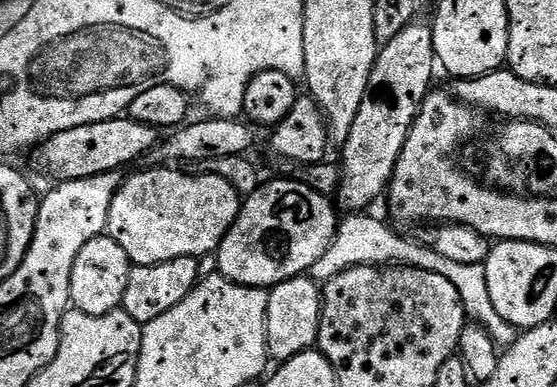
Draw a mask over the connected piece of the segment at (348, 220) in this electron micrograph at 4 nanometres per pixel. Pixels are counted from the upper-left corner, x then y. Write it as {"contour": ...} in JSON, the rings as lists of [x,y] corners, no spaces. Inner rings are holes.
{"contour":[[[365,213],[346,214],[339,222],[337,235],[319,261],[312,266],[309,272],[310,278],[314,282],[324,283],[331,277],[346,271],[347,268],[357,266],[380,266],[390,265],[407,266],[423,269],[425,272],[438,273],[441,277],[446,277],[457,289],[459,289],[460,299],[464,303],[466,316],[476,324],[484,327],[493,342],[498,346],[506,347],[514,342],[517,336],[517,329],[509,322],[503,321],[494,305],[491,304],[491,297],[487,288],[486,269],[484,264],[462,265],[457,261],[448,260],[443,257],[437,249],[431,245],[421,245],[413,243],[391,228],[387,227],[381,220],[375,217],[367,217]],[[357,225],[365,225],[365,255],[361,255],[361,245],[357,242]]]}

